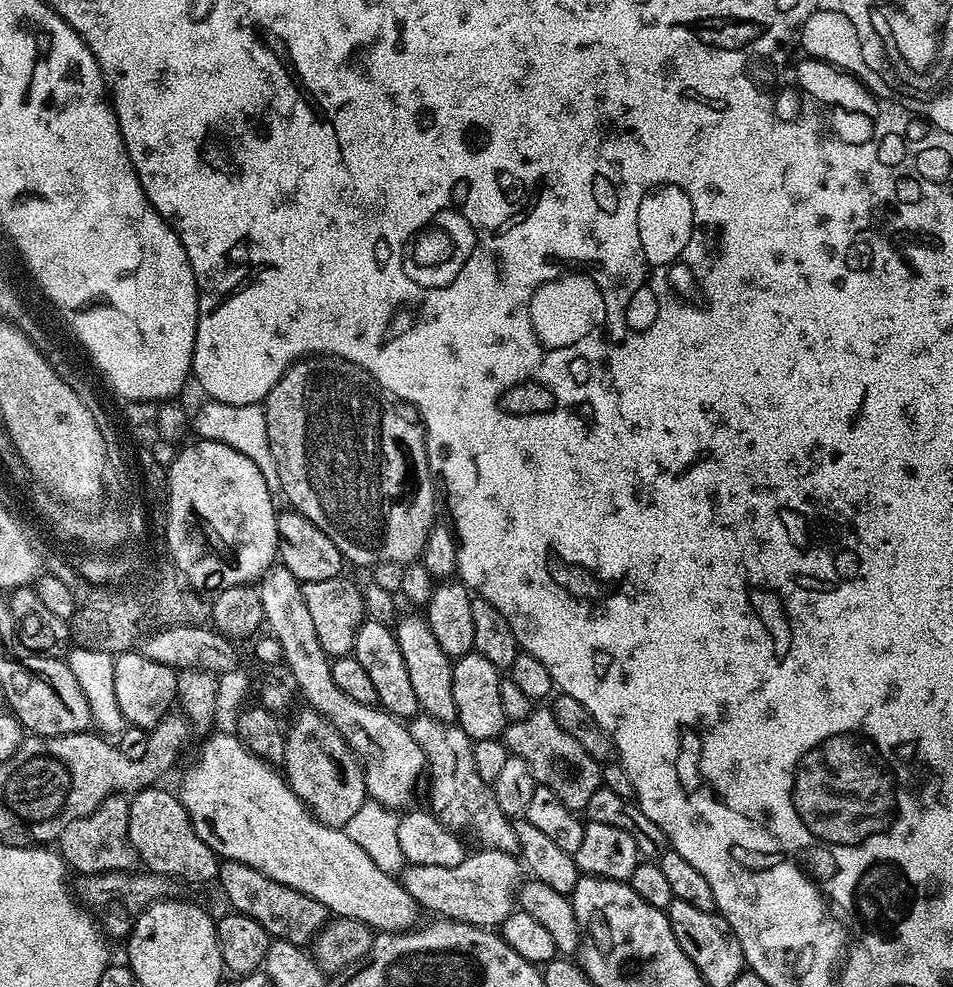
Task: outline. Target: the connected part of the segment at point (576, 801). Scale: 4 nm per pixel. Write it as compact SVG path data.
M533 707L528 716L511 721L502 733L502 739L511 755L522 758L522 762L530 766L530 774L534 774L537 785L554 790L568 808L583 810L594 790L602 786L602 765L590 758L590 754L586 754L586 750L582 750L582 746L578 746L578 742L554 722L551 707Z

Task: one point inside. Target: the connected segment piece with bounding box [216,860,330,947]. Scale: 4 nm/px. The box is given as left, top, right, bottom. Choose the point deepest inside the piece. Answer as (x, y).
(286, 914)

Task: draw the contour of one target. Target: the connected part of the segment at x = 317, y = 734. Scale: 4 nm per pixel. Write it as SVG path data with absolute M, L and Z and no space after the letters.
M302 707L286 728L286 754L283 775L297 798L312 811L313 817L331 828L347 829L350 818L362 810L368 796L364 765L338 729L312 707Z

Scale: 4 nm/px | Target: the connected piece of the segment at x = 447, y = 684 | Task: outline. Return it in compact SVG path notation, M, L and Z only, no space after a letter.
M401 615L395 621L394 631L398 650L402 650L402 658L406 658L406 670L410 674L414 694L418 694L420 712L439 720L455 721L453 657L448 656L442 650L442 646L438 646L434 639L434 630L430 630L428 621L423 615L404 617Z

